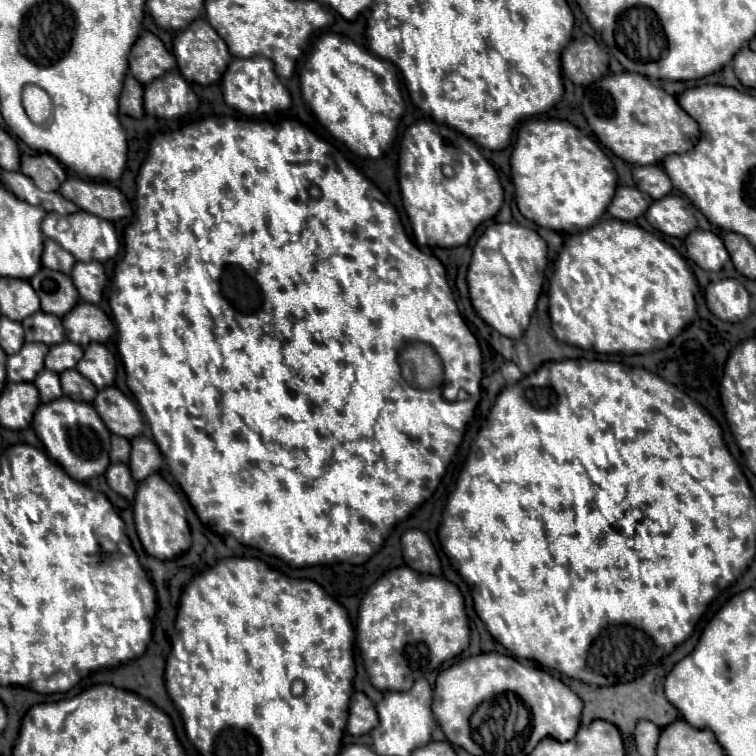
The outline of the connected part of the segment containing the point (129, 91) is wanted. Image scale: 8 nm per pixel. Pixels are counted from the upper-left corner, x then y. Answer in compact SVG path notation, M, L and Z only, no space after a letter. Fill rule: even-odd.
M128 75L124 81L124 91L120 95L120 113L122 115L130 115L134 119L140 119L144 115L142 91L144 87L132 75Z

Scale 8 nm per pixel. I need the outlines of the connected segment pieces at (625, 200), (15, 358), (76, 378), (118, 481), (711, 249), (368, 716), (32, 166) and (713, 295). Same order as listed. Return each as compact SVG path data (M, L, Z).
M620 185L608 207L608 213L620 221L634 221L646 211L646 207L650 207L650 203L650 195L638 191L636 187Z
M24 343L24 347L8 357L8 381L30 383L44 369L44 357L48 347L44 343Z
M70 369L70 371L60 373L60 381L62 381L64 397L74 399L74 401L92 403L94 401L94 395L98 393L96 387L86 377L82 377L76 369Z
M124 463L110 465L108 471L106 471L106 481L108 481L108 485L110 485L112 491L116 491L118 495L122 495L128 501L134 501L136 485L138 483L132 479L128 465L124 465Z
M694 229L686 237L686 249L688 249L688 257L706 271L720 271L724 263L730 259L722 239L712 231Z
M354 693L350 701L350 719L348 719L348 733L358 737L370 733L378 725L378 713L374 703L364 693Z
M46 153L22 155L20 173L30 177L44 191L58 191L68 177L62 163L58 163L58 159Z
M722 279L706 287L706 305L728 323L742 323L750 313L750 293L736 279Z

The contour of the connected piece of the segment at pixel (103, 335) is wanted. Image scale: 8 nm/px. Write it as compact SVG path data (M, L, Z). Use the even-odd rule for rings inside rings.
M78 303L64 319L66 337L80 347L90 343L106 343L114 333L114 325L108 315L92 303Z

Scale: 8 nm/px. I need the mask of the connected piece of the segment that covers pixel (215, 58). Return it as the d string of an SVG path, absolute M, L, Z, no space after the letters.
M206 19L192 21L188 29L180 31L174 37L174 57L178 61L178 69L180 69L182 77L186 81L198 83L198 85L212 85L218 79L222 79L222 75L224 75L224 71L232 59L224 39L210 27L210 23Z

